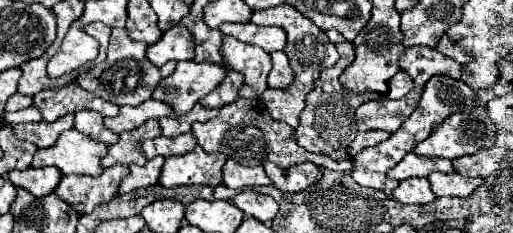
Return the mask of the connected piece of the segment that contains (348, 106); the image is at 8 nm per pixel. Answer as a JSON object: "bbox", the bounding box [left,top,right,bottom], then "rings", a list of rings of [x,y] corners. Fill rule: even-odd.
{"bbox":[295,29,363,161],"rings":[[[335,29],[328,30],[326,35],[329,41],[337,47],[339,51],[339,61],[329,67],[329,69],[323,69],[321,77],[315,81],[315,87],[307,93],[307,99],[305,99],[305,109],[303,113],[299,115],[299,127],[295,129],[295,139],[301,147],[305,147],[307,151],[311,153],[323,153],[335,161],[339,159],[347,159],[349,153],[349,145],[353,143],[355,139],[355,133],[357,133],[357,125],[355,125],[355,109],[363,103],[363,95],[361,93],[355,93],[355,91],[349,91],[343,87],[341,83],[341,73],[353,63],[353,53],[355,53],[355,47],[353,43],[349,43],[339,31]]]}

